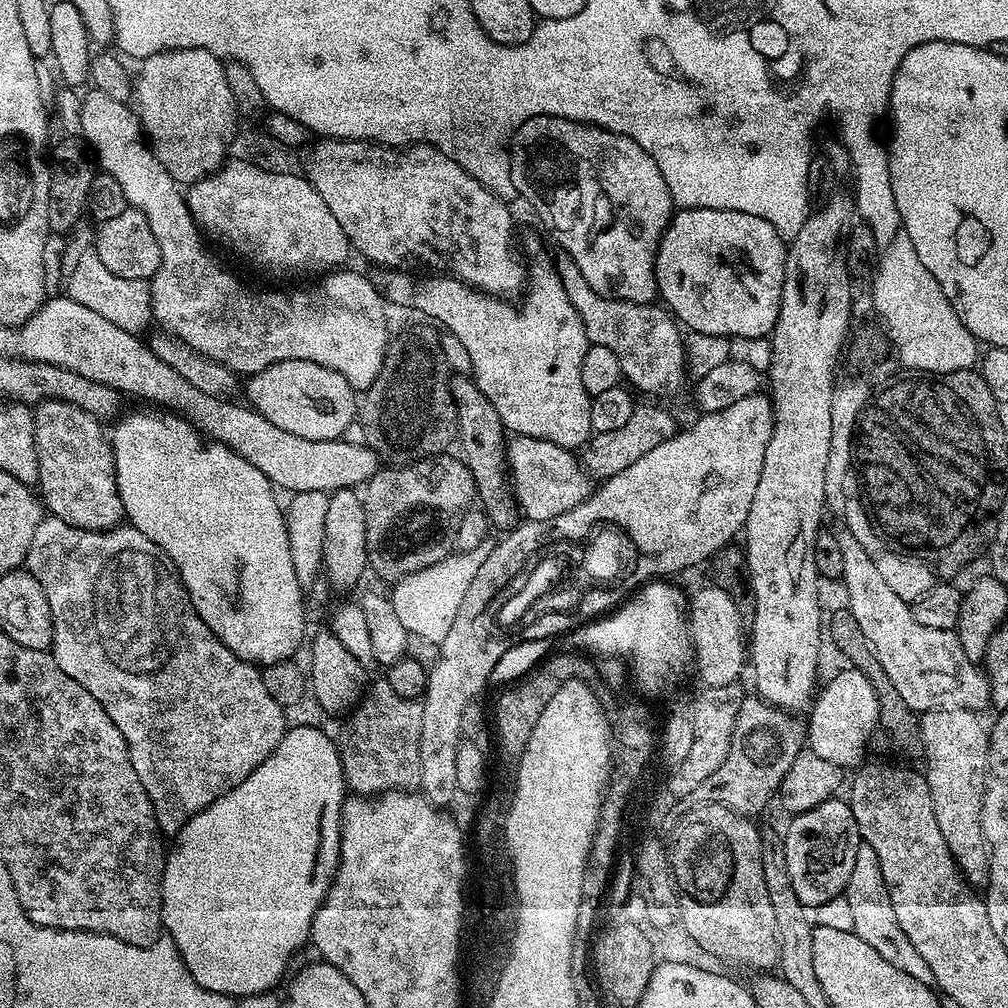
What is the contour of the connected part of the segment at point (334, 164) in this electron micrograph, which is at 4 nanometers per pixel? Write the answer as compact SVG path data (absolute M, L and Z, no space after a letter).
M320 138L315 142L316 145L313 143L307 149L307 152L309 152L308 157L304 160L303 175L312 183L314 190L318 190L318 194L321 196L322 202L326 202L330 214L334 214L334 218L338 218L338 226L342 226L349 245L355 251L357 248L368 259L374 260L378 264L384 264L380 266L385 269L416 270L416 267L420 267L420 270L431 270L436 274L454 276L463 284L470 284L490 296L508 298L511 297L511 292L518 291L517 293L519 293L525 287L526 264L516 260L516 252L512 249L512 212L508 209L509 205L505 201L498 199L490 190L486 190L486 186L482 186L482 182L478 182L473 176L466 174L466 170L462 170L462 166L458 166L458 162L454 162L449 156L442 154L442 150L429 148L427 144L417 144L407 150L397 151L395 147L373 144L371 140Z

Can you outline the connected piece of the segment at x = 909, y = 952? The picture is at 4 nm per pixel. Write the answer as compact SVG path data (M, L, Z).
M861 843L858 858L854 858L854 874L850 874L846 895L852 908L854 917L852 931L856 936L862 938L866 946L878 950L878 954L882 954L882 958L886 958L890 966L898 966L898 970L910 974L910 978L931 985L933 979L930 966L926 966L922 954L914 950L910 938L906 938L902 926L898 924L898 918L894 916L894 906L890 902L890 894L886 890L886 882L882 878L880 863L869 844Z

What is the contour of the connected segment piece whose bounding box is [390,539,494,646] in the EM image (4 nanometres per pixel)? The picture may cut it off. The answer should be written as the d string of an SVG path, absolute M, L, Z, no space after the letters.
M486 539L474 550L453 551L438 562L417 572L409 572L395 581L396 589L390 592L390 599L409 637L416 639L417 636L420 640L429 640L432 646L439 646L450 631L454 617L458 614L458 606L462 606L462 598L466 598L466 590L470 590L470 582L474 582L474 574L486 561L493 545L491 539Z

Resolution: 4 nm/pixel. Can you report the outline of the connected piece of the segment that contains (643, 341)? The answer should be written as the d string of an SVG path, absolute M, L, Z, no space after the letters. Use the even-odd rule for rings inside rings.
M563 254L557 256L554 263L562 282L562 290L566 290L566 298L570 298L574 310L578 310L578 318L582 318L588 343L606 346L606 350L613 352L614 358L618 358L623 379L629 385L634 384L652 396L674 395L683 386L684 376L686 377L686 340L683 335L680 337L681 325L655 303L635 304L606 298L590 290L590 284L586 282L586 278L582 278L582 272L578 270L576 263Z

